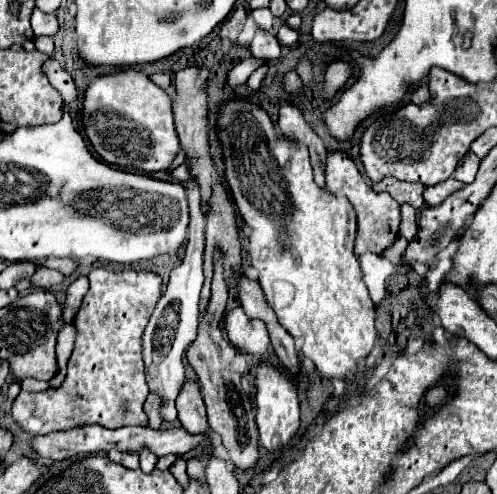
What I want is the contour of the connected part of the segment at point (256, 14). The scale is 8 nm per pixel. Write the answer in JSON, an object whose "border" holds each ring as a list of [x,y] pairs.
{"border":[[[259,8],[259,10],[251,10],[251,16],[255,18],[257,26],[263,30],[271,30],[273,26],[273,14],[269,12],[269,8]]]}

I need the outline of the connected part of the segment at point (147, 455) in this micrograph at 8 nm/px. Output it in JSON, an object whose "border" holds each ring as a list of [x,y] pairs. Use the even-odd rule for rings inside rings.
{"border":[[[141,450],[141,452],[139,452],[139,460],[141,460],[141,470],[143,470],[143,472],[151,472],[151,470],[155,468],[157,456],[151,454],[149,450]]]}

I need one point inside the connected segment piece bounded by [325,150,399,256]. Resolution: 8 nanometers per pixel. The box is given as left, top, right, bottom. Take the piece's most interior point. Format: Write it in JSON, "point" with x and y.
{"point":[377,214]}

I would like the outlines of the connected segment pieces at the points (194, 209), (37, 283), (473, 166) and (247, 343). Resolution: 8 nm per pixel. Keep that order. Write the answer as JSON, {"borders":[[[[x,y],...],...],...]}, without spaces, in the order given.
{"borders":[[[[193,184],[189,192],[189,232],[187,232],[187,250],[185,258],[179,268],[171,272],[169,286],[155,306],[149,324],[143,332],[141,344],[143,344],[143,362],[147,370],[147,386],[151,394],[157,394],[161,398],[161,418],[163,422],[175,422],[177,410],[175,410],[175,398],[181,388],[181,382],[185,380],[185,368],[183,368],[183,354],[187,346],[197,336],[197,324],[199,324],[199,294],[203,286],[203,248],[205,248],[205,216],[201,208],[199,190]]],[[[39,266],[35,270],[35,274],[31,276],[31,286],[35,286],[35,288],[51,288],[61,282],[63,282],[63,274],[59,274],[57,270],[49,270],[45,266]]],[[[467,152],[465,158],[461,160],[461,164],[455,168],[455,176],[453,178],[457,178],[463,184],[471,184],[475,180],[477,170],[479,170],[479,162],[481,160],[473,152]]],[[[237,306],[233,310],[227,310],[227,314],[223,316],[223,328],[227,330],[227,336],[233,346],[257,354],[259,358],[267,356],[271,344],[267,328],[257,318],[249,318],[243,308]]]]}

